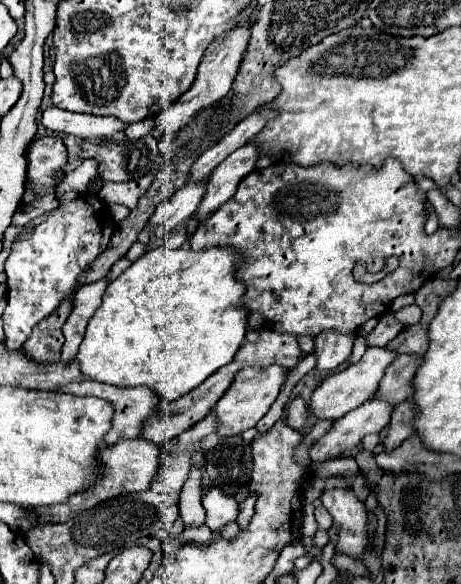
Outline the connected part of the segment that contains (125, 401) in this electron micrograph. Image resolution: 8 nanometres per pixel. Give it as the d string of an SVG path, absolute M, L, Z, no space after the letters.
M92 380L70 382L64 386L58 386L56 392L70 392L74 396L96 396L96 398L102 398L112 404L114 416L112 416L112 426L102 440L104 446L112 446L116 442L136 438L136 432L140 432L140 420L144 420L144 416L148 416L148 412L152 412L152 404L160 404L160 398L152 396L152 392L148 392L148 388L112 388L112 386L106 386L100 382L92 382Z

